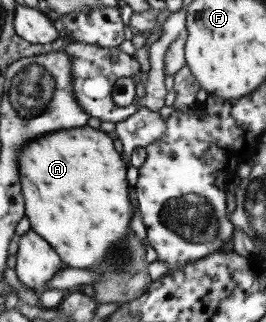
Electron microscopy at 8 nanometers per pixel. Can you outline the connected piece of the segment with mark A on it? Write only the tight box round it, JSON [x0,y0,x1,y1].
[17,126,129,270]

